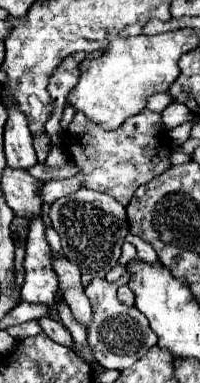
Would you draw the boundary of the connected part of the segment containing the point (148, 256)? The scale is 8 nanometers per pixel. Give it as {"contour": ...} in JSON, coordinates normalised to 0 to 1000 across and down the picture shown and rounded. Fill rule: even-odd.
{"contour":[[[635,608],[635,629],[645,629],[655,640],[675,640],[675,650],[685,650],[685,676],[705,676],[705,681],[725,681],[725,687],[795,687],[795,671],[785,671],[775,650],[765,650],[735,629],[715,629],[705,619],[675,619],[675,614],[655,614],[655,608]]]}

